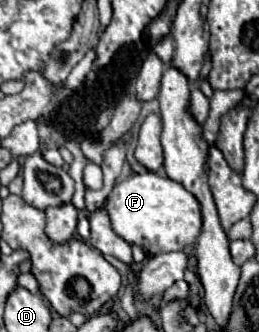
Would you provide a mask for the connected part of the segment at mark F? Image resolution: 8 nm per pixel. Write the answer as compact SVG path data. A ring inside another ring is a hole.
M153 171L145 175L131 175L129 179L115 183L111 195L105 203L111 229L123 237L127 243L139 245L145 253L167 253L183 251L187 245L195 243L201 229L201 209L197 199L183 189L183 185L161 177Z

